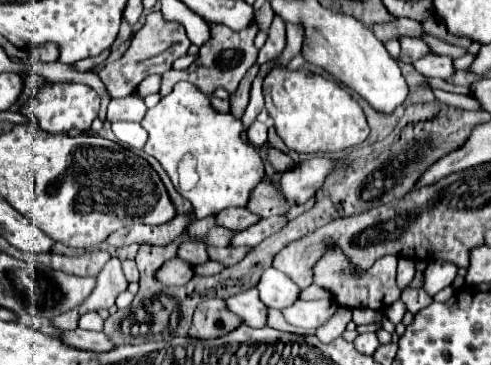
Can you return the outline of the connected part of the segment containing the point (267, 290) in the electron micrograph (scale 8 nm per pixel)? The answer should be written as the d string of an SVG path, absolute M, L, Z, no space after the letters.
M269 267L261 275L261 279L257 283L257 291L265 305L269 305L273 309L281 309L281 307L295 303L301 289L293 281L289 281L287 275Z

